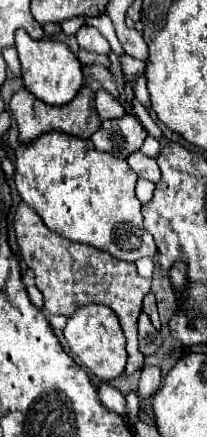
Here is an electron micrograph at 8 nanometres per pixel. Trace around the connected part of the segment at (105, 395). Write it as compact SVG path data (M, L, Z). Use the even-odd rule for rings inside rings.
M103 383L103 385L97 389L97 393L99 393L101 403L103 403L107 409L111 409L111 411L115 411L115 413L119 413L119 415L125 415L125 411L127 411L127 407L125 407L125 395L123 395L117 387L111 387L111 385Z

